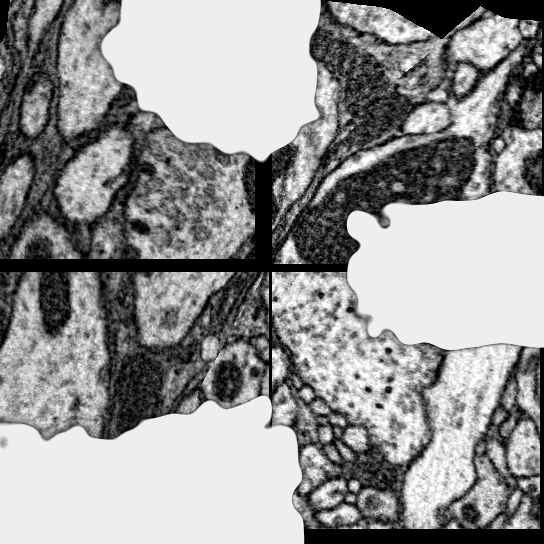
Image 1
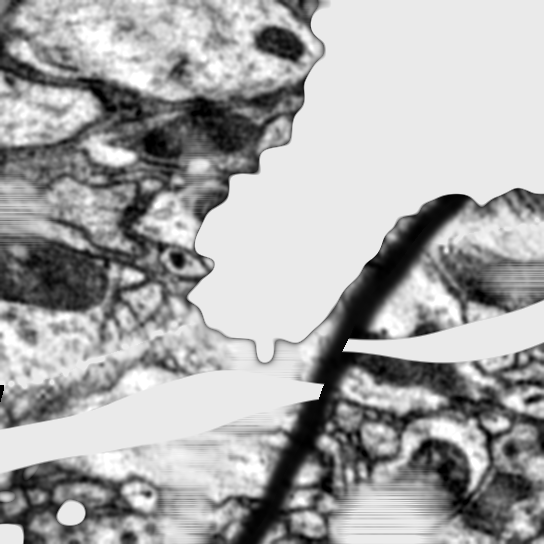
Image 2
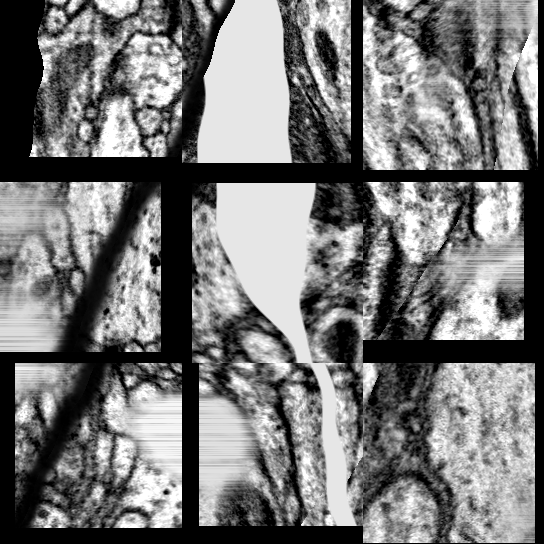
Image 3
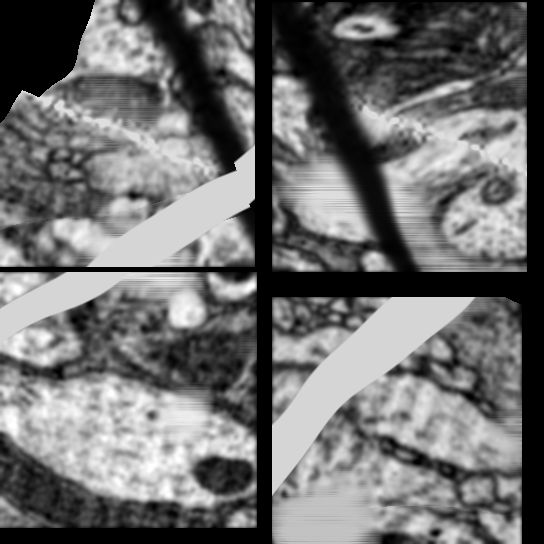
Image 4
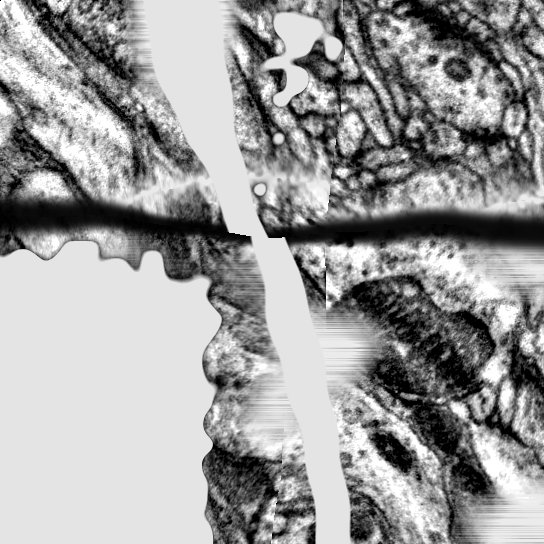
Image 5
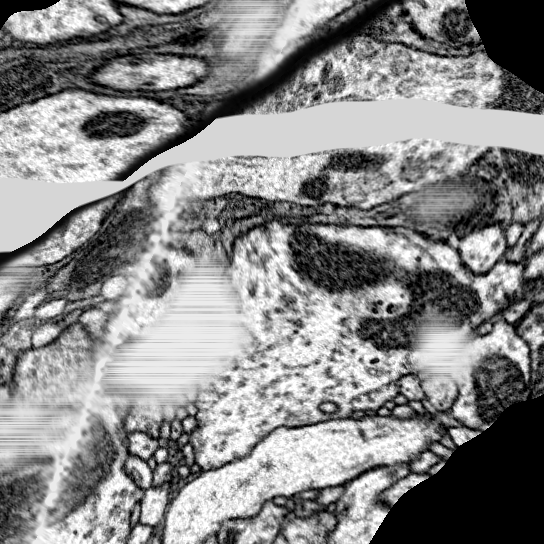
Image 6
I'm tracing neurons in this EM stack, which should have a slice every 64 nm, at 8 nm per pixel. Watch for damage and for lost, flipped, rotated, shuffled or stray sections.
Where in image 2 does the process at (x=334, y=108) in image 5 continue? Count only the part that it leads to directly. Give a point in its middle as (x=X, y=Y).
(x=143, y=301)

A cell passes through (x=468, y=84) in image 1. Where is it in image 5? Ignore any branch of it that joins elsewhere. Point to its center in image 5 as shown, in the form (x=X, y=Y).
(x=505, y=403)

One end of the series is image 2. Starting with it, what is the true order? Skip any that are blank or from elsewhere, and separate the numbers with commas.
2, 6, 1, 4, 3, 5

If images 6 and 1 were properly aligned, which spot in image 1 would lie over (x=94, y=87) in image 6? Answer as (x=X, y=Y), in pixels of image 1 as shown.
(x=17, y=281)

